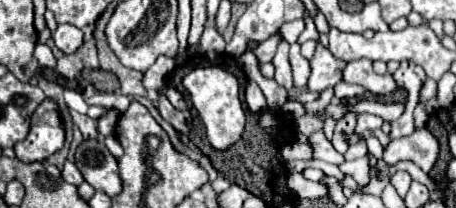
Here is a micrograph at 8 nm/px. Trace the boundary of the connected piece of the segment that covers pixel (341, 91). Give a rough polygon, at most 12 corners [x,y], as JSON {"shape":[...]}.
{"shape":[[340,81],[334,87],[338,99],[364,95],[360,85],[348,85]]}

